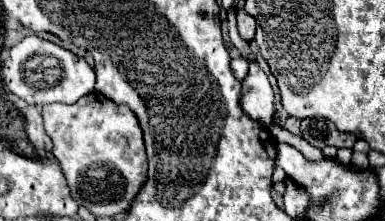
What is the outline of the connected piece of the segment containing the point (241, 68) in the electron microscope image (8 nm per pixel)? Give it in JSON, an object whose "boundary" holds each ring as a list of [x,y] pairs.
{"boundary":[[[244,57],[234,59],[234,61],[232,61],[232,73],[234,73],[234,77],[236,77],[238,81],[242,81],[242,77],[246,77],[248,67],[250,67],[250,63],[248,63]]]}

